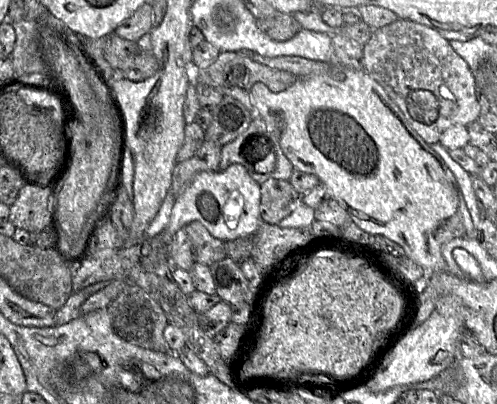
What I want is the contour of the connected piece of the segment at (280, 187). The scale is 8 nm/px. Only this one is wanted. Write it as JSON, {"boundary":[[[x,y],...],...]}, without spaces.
{"boundary":[[[269,178],[260,184],[260,190],[260,215],[264,223],[278,225],[302,202],[302,195],[287,180]]]}

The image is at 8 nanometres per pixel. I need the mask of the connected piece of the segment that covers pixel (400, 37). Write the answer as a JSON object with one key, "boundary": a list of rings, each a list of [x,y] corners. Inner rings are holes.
{"boundary":[[[407,19],[373,30],[363,45],[364,70],[396,103],[407,122],[429,145],[455,125],[478,121],[480,102],[468,63],[436,30]]]}

